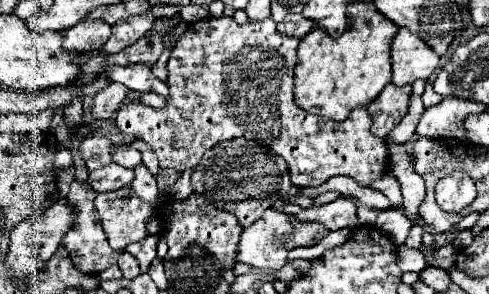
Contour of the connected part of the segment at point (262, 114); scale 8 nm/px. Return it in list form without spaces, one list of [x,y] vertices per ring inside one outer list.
[[[229,16],[199,20],[187,28],[183,40],[177,40],[171,50],[167,62],[167,86],[171,92],[167,106],[155,110],[143,106],[141,102],[133,102],[117,112],[117,126],[123,132],[133,134],[135,138],[149,144],[157,154],[159,168],[173,168],[177,172],[195,168],[205,150],[223,140],[243,136],[265,144],[275,154],[279,154],[287,162],[289,176],[295,186],[319,186],[337,174],[351,176],[361,186],[371,186],[375,180],[387,174],[387,142],[371,134],[371,118],[365,108],[355,108],[343,122],[335,122],[311,114],[295,104],[293,66],[297,62],[299,42],[301,40],[295,36],[279,34],[271,16],[267,20],[247,22],[243,26]]]

